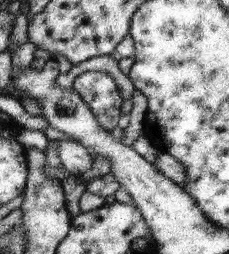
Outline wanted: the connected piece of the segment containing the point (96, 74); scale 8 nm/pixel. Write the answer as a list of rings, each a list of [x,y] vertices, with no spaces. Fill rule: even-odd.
[[[87,71],[75,77],[73,86],[79,97],[91,107],[97,121],[110,131],[118,132],[117,121],[124,99],[113,77],[105,71]]]

